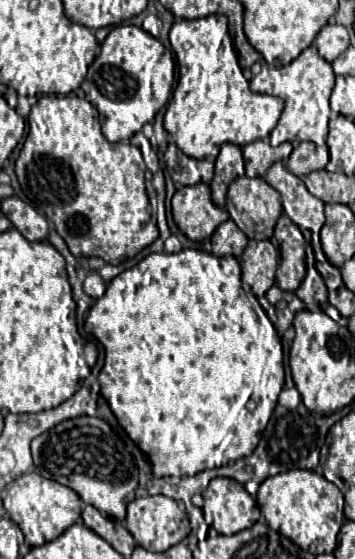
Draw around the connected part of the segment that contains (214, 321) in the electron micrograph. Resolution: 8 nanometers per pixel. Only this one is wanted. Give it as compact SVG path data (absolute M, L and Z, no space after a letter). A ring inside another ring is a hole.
M188 248L178 254L168 254L168 252L148 254L134 268L118 274L108 284L104 296L92 304L90 314L85 321L85 329L88 333L96 336L106 350L106 362L104 362L102 372L98 374L98 382L102 388L100 392L108 400L120 426L136 442L136 446L148 456L156 478L160 478L160 472L164 476L180 476L182 478L182 476L194 476L204 470L220 468L232 460L250 456L254 452L254 448L258 446L260 434L266 428L266 424L274 412L276 400L284 388L285 369L281 337L278 336L269 319L269 315L276 315L276 309L265 296L261 296L257 301L260 310L246 298L246 294L242 290L241 268L237 258L233 256L218 257L212 253Z

